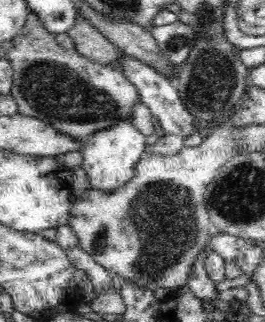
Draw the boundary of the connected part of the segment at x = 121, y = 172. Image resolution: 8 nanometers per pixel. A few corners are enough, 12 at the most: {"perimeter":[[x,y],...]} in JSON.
{"perimeter":[[120,120],[86,138],[94,190],[114,192],[136,174],[146,136]]}

